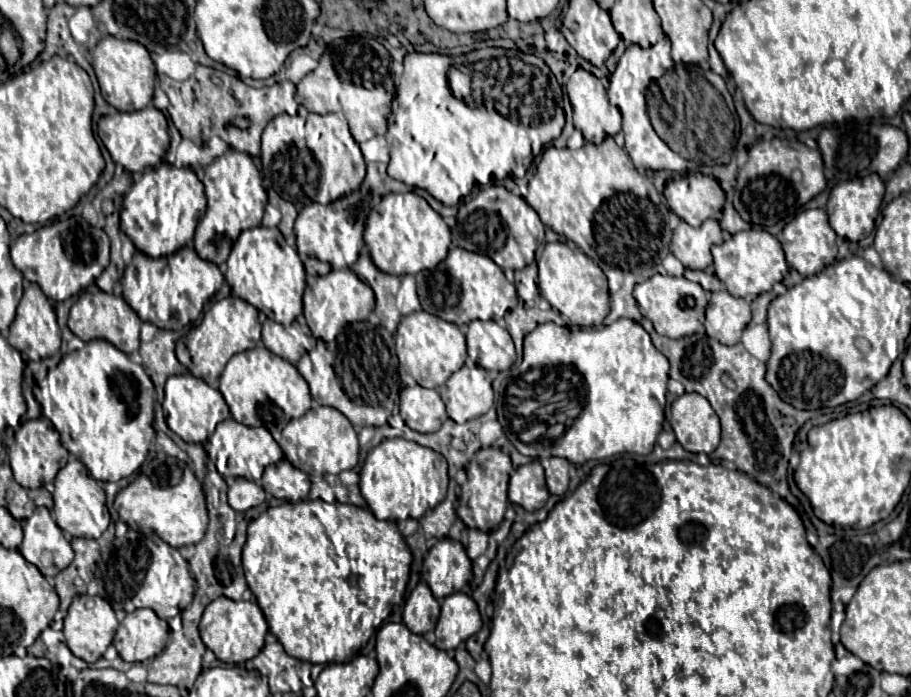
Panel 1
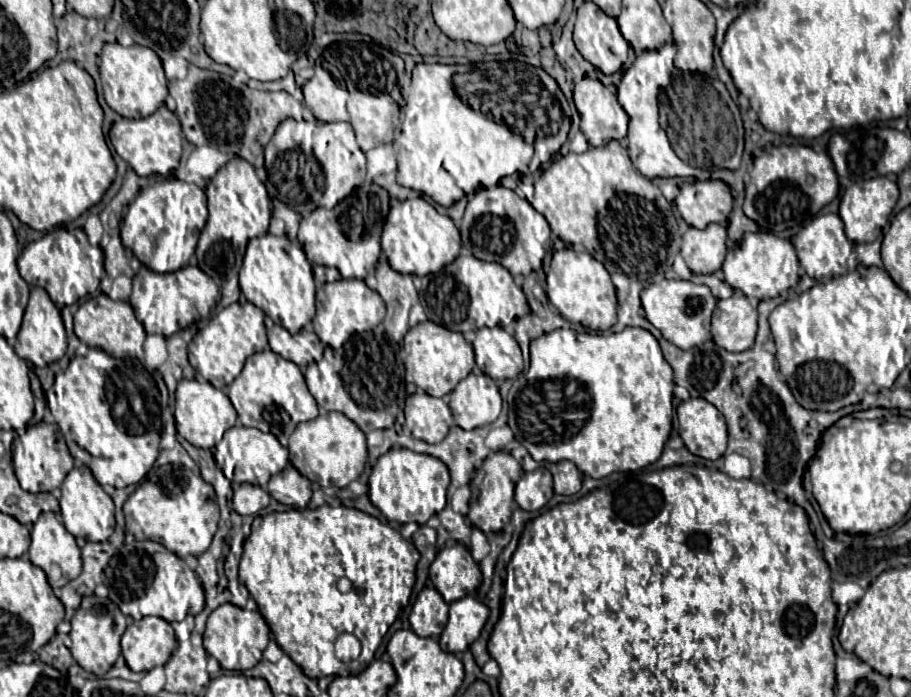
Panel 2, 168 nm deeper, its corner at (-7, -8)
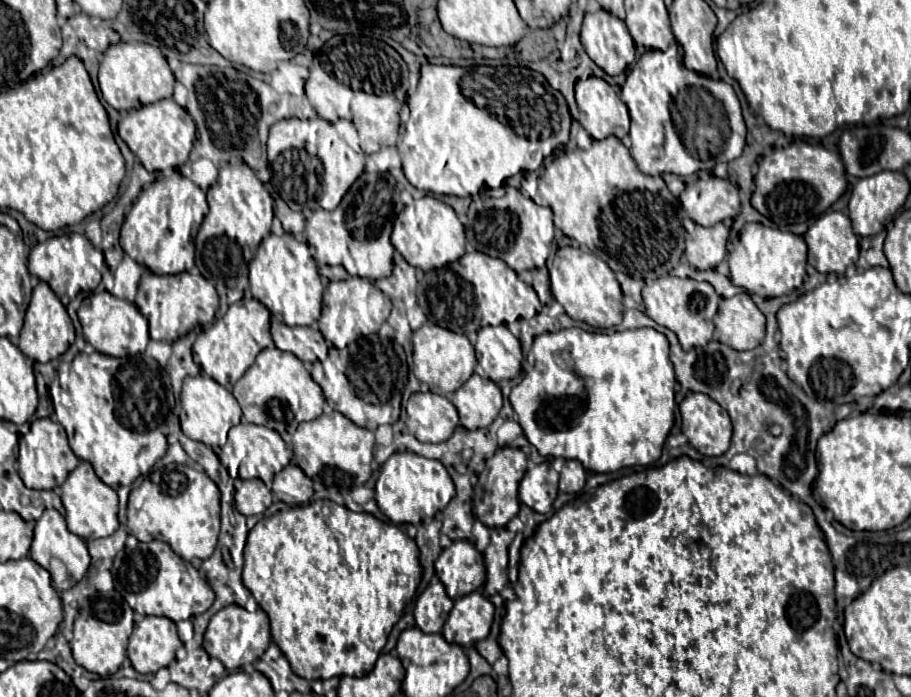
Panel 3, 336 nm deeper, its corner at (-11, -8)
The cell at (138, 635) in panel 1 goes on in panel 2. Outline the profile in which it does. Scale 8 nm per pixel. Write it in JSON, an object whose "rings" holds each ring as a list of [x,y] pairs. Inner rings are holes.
{"rings":[[[143,617],[139,623],[127,627],[121,637],[123,657],[133,671],[149,671],[165,665],[175,647],[175,631],[161,617]]]}

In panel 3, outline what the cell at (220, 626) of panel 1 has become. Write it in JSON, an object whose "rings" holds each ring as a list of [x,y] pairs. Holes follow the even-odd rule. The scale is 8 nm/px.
{"rings":[[[229,605],[211,617],[207,631],[205,631],[203,649],[209,653],[209,657],[219,659],[229,671],[233,671],[233,669],[245,667],[249,663],[253,663],[255,659],[259,659],[265,653],[265,649],[269,647],[269,643],[271,643],[269,619],[263,609],[249,613],[247,609],[243,609],[239,605]]]}

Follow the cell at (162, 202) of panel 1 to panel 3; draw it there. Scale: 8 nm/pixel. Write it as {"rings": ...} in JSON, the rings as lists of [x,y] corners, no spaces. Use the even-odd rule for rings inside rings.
{"rings":[[[173,171],[141,191],[121,227],[121,247],[131,259],[153,273],[189,271],[193,269],[193,241],[207,211],[205,193],[193,181]]]}

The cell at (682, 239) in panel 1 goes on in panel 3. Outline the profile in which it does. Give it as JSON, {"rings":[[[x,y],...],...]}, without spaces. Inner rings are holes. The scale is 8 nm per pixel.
{"rings":[[[723,223],[713,227],[697,225],[685,239],[685,255],[697,269],[715,269],[727,253],[729,229]]]}

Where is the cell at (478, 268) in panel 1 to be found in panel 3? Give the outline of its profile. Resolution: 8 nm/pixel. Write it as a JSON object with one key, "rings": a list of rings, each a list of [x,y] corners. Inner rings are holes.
{"rings":[[[471,251],[465,253],[459,261],[453,262],[449,268],[465,277],[475,289],[475,301],[477,301],[477,313],[481,317],[480,326],[485,325],[509,325],[517,319],[531,319],[541,311],[541,301],[535,293],[535,289],[527,283],[523,283],[517,273],[501,259],[493,259],[485,253]]]}

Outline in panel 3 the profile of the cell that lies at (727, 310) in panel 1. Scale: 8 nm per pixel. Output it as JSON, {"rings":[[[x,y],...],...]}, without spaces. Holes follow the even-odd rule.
{"rings":[[[739,293],[719,303],[715,331],[717,341],[735,351],[755,349],[765,337],[765,315],[757,309],[749,293]]]}

